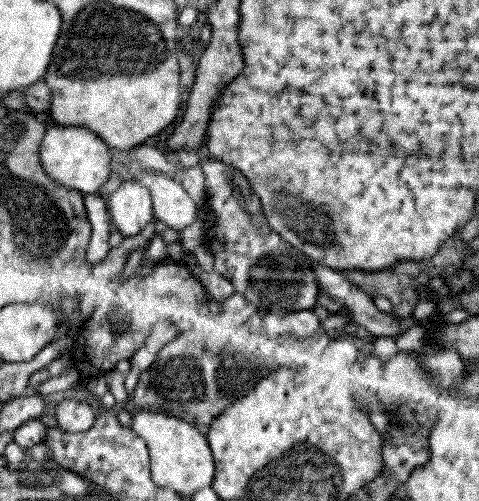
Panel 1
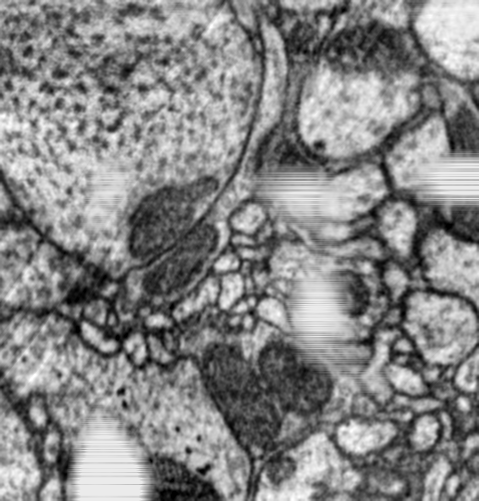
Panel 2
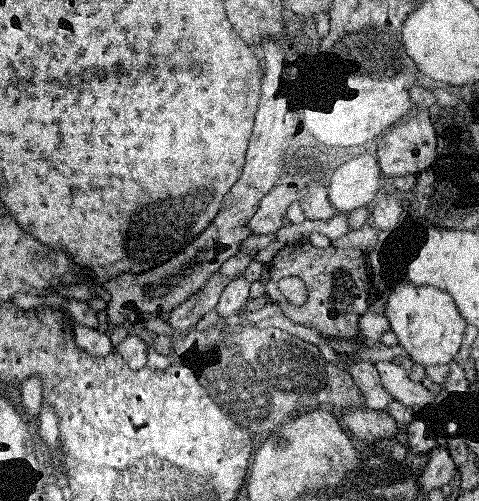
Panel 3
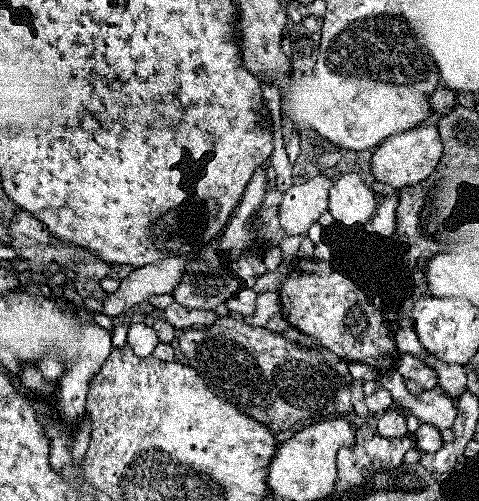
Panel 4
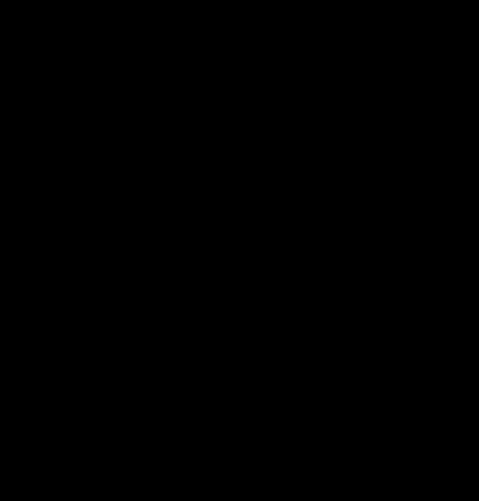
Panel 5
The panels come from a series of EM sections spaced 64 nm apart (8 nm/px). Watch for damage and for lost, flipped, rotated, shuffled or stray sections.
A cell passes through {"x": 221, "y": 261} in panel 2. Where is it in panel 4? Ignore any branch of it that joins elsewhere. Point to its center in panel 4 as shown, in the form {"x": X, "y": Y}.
{"x": 273, "y": 256}

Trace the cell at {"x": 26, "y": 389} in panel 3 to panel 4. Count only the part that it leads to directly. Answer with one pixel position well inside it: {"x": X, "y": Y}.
{"x": 52, "y": 369}

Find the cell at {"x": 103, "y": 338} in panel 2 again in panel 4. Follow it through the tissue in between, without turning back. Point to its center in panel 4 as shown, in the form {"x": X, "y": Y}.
{"x": 70, "y": 401}

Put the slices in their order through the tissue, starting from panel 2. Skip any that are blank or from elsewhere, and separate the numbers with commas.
2, 3, 4, 1

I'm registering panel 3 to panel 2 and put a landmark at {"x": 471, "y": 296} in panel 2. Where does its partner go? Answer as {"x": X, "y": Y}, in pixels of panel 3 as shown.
{"x": 448, "y": 287}

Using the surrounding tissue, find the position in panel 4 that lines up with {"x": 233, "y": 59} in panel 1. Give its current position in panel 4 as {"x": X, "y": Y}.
{"x": 258, "y": 63}

